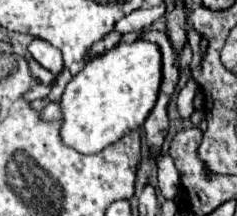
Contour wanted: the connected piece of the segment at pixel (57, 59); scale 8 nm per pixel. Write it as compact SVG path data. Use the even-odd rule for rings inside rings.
M35 39L29 45L29 53L35 57L35 61L39 61L45 69L53 71L53 75L57 75L63 69L63 59L61 59L61 51L57 47L53 47L51 43L43 41L43 39Z

